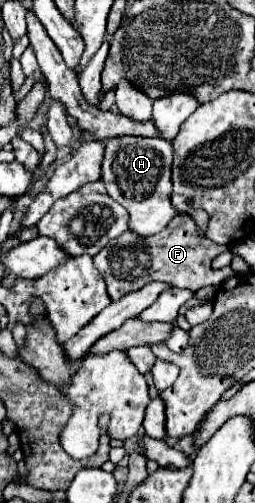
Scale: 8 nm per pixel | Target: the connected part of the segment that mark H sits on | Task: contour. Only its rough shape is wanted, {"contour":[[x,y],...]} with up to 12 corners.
{"contour":[[106,140],[102,180],[146,238],[170,222],[172,144]]}

